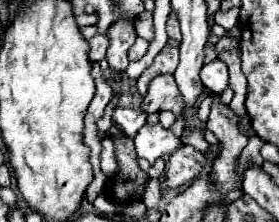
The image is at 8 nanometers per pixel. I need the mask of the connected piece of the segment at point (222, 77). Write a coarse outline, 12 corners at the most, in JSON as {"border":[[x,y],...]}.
{"border":[[214,59],[200,69],[202,85],[212,93],[228,87],[228,67]]}

